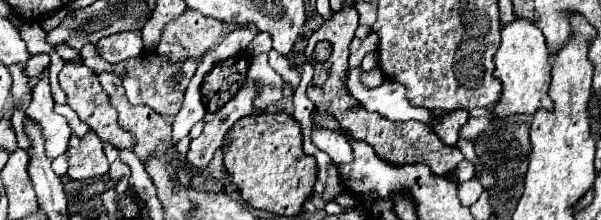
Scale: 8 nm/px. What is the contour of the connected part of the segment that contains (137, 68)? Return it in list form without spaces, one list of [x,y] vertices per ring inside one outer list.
[[[87,44],[81,48],[81,58],[83,64],[93,68],[97,74],[101,72],[117,72],[123,74],[123,88],[127,94],[127,100],[131,104],[147,104],[151,106],[155,112],[163,114],[163,116],[173,116],[181,110],[183,104],[183,96],[185,96],[185,88],[189,86],[189,80],[193,78],[193,72],[197,70],[197,64],[201,64],[201,60],[183,60],[181,64],[173,64],[169,60],[165,60],[163,56],[159,56],[157,52],[145,52],[137,58],[131,58],[127,62],[121,64],[109,64],[105,62],[93,44]]]

